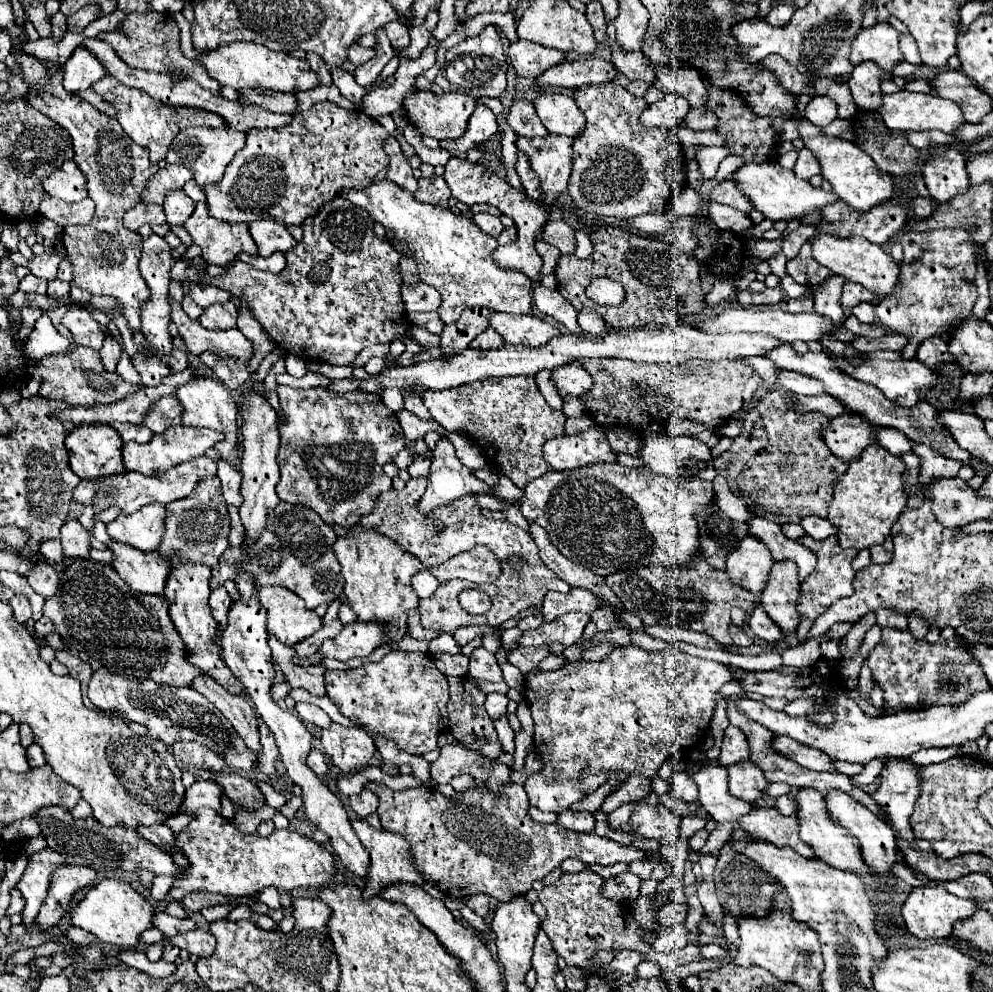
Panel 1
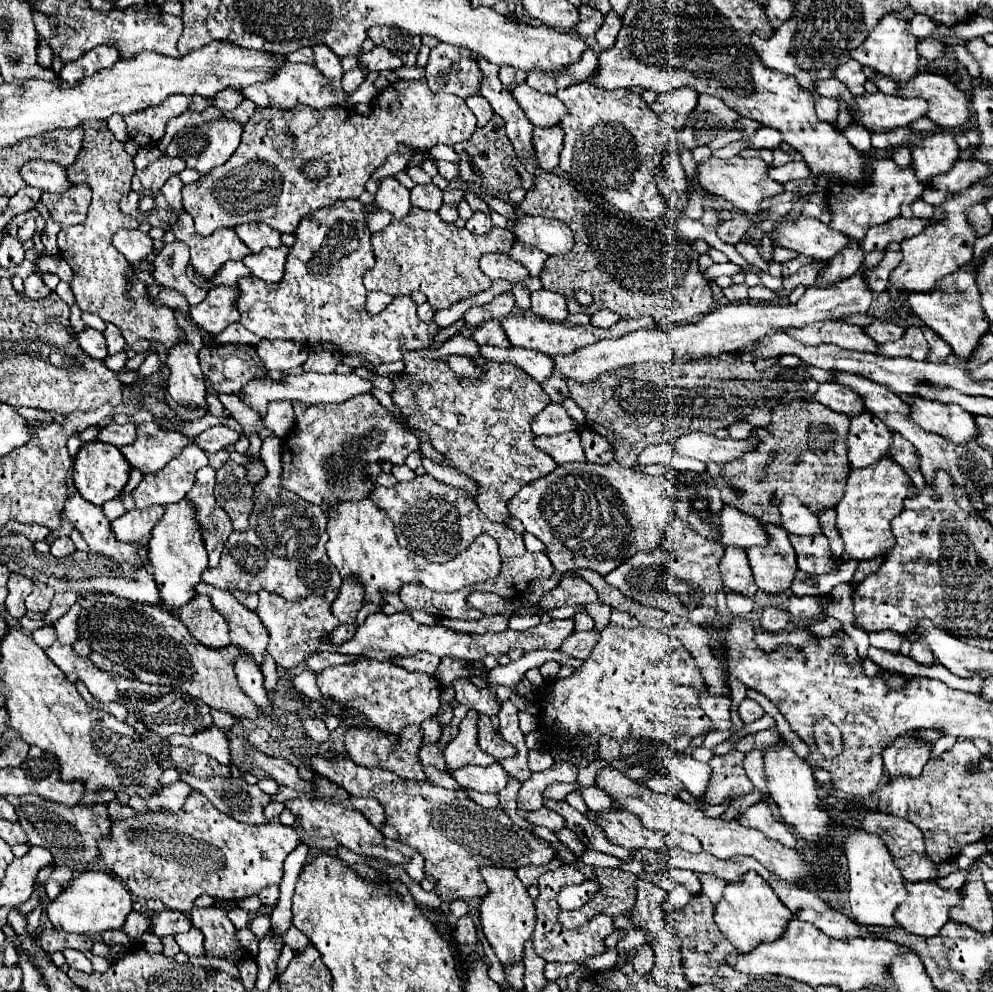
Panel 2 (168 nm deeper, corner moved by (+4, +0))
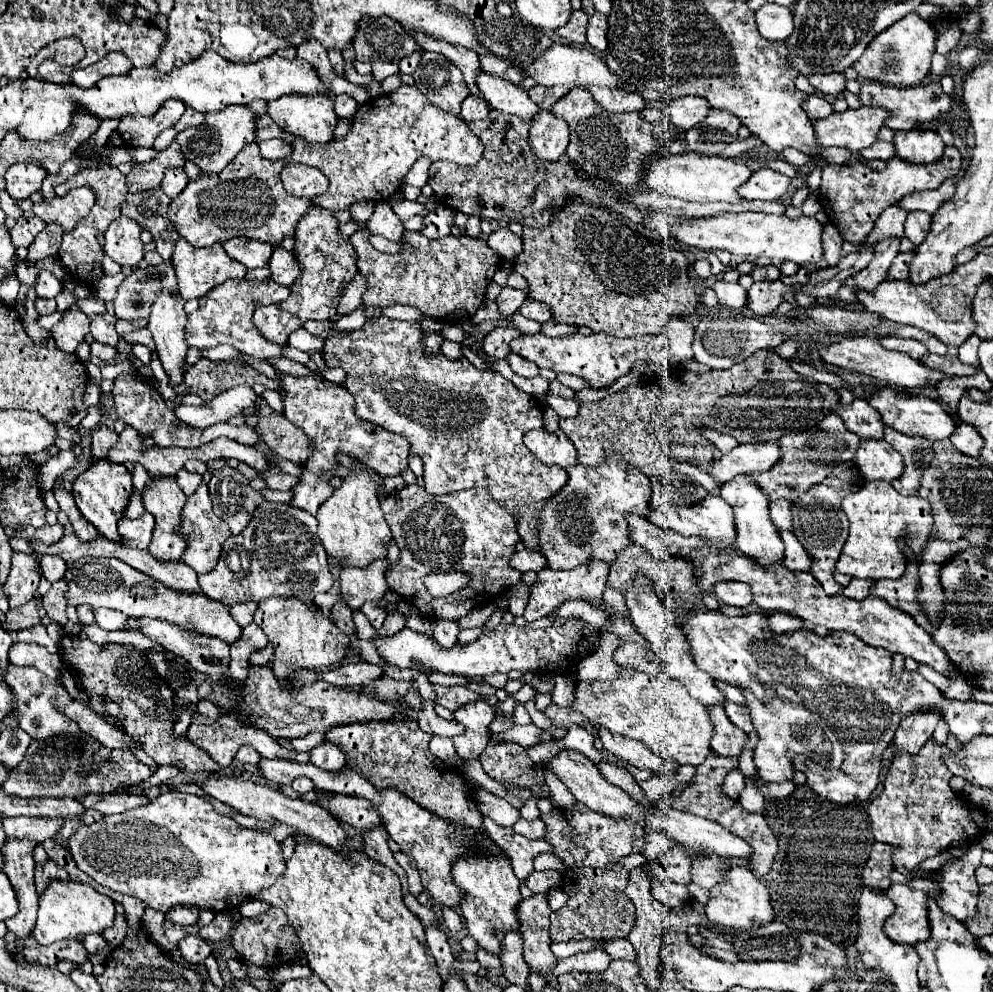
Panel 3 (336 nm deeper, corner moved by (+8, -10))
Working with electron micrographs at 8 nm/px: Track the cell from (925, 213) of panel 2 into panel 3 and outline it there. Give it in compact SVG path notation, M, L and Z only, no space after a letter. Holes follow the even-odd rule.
M920 210L910 212L906 218L906 234L904 236L914 246L918 246L926 238L926 232L930 230L930 220L932 220L932 216L926 212L920 212Z

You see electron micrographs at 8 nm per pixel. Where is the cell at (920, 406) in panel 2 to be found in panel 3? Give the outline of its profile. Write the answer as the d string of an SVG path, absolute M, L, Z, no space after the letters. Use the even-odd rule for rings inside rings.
M882 388L870 398L870 404L874 408L878 408L886 426L890 426L902 434L908 434L908 436L922 436L922 438L928 438L934 442L934 440L950 438L956 430L954 418L946 410L942 410L942 404L938 400L926 398L926 396L912 396L912 394L906 394L904 390L896 392L892 388Z

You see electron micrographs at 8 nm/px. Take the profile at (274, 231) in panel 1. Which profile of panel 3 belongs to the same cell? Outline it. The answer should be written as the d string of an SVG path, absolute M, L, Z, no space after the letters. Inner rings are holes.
M232 238L232 240L226 240L222 246L230 258L242 262L246 268L266 266L266 260L270 260L274 250L272 244L252 240L252 238Z

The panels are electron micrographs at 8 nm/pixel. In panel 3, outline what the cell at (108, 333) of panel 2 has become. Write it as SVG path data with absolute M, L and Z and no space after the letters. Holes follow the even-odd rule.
M98 314L92 318L92 324L90 324L90 332L94 336L96 342L102 342L102 344L110 344L110 346L118 346L118 334L114 330L114 322L116 322L116 316L112 314Z

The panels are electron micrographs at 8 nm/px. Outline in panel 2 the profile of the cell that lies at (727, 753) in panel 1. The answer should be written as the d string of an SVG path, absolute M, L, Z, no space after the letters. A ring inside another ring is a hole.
M702 692L700 706L706 712L706 716L712 720L716 730L728 730L732 728L730 722L730 704L732 696L722 696L722 694L712 694L712 692Z

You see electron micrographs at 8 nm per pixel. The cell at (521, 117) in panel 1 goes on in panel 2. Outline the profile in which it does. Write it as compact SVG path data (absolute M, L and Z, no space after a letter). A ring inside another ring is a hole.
M502 66L500 68L500 80L502 84L508 88L512 84L522 84L526 80L526 72L518 70L518 68L510 68L510 66Z

